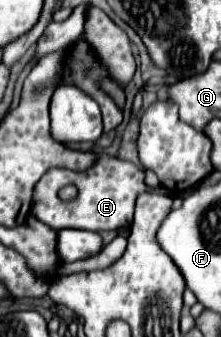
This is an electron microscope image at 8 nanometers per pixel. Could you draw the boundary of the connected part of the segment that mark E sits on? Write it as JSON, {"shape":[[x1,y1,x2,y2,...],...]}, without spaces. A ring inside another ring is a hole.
{"shape":[[99,153,99,159,95,161,95,165,87,169,85,173,73,173,69,169,53,168,47,171,45,177,41,177,41,181,35,187,31,209,39,221,43,221,55,231,71,227,71,229,85,229,85,231,99,233,99,231,113,231,119,227,129,227,133,221,133,207,135,207,137,195,141,191,149,191,143,179,145,179,145,173,137,165],[70,184,79,189,77,197,69,201,59,199,57,191,63,185]]}

